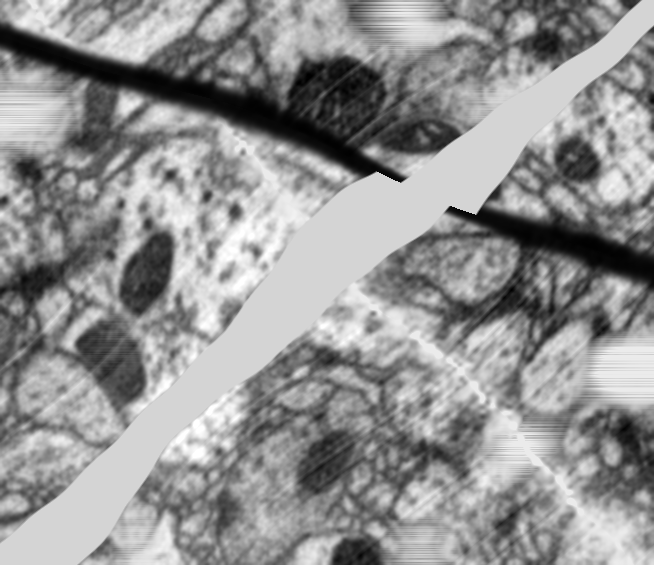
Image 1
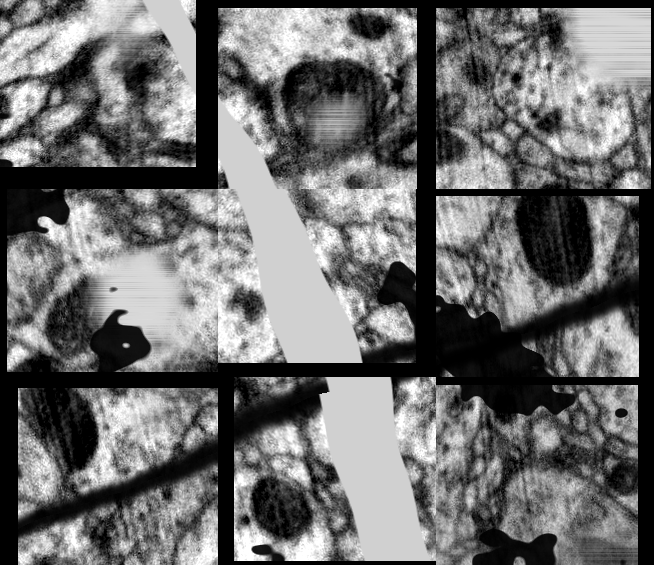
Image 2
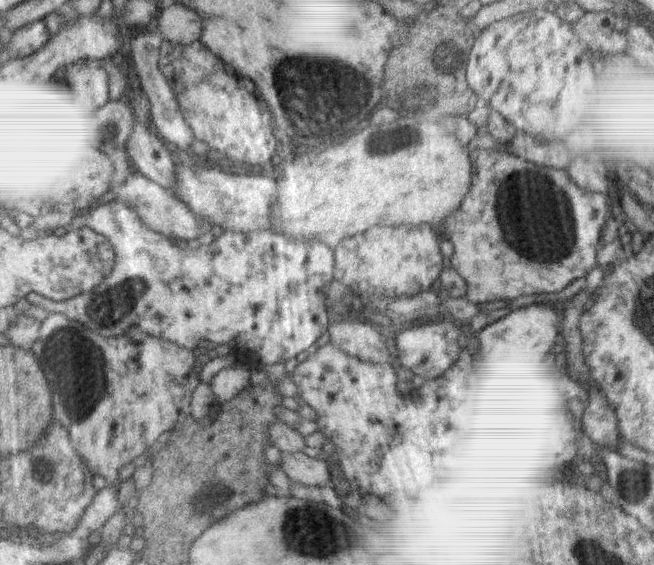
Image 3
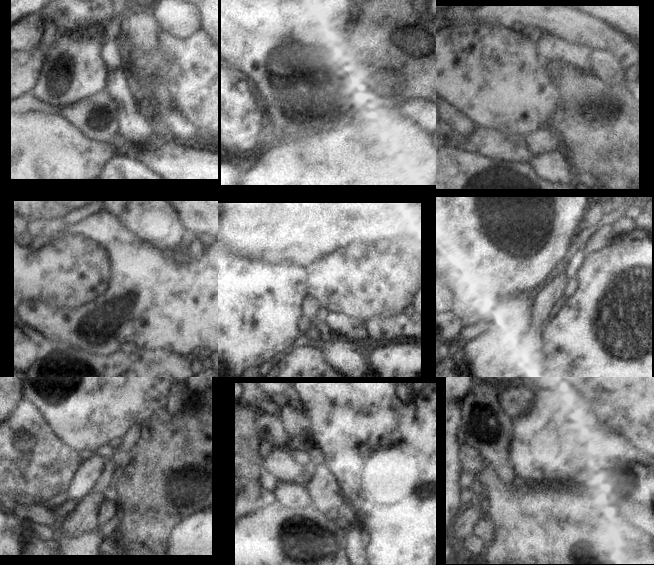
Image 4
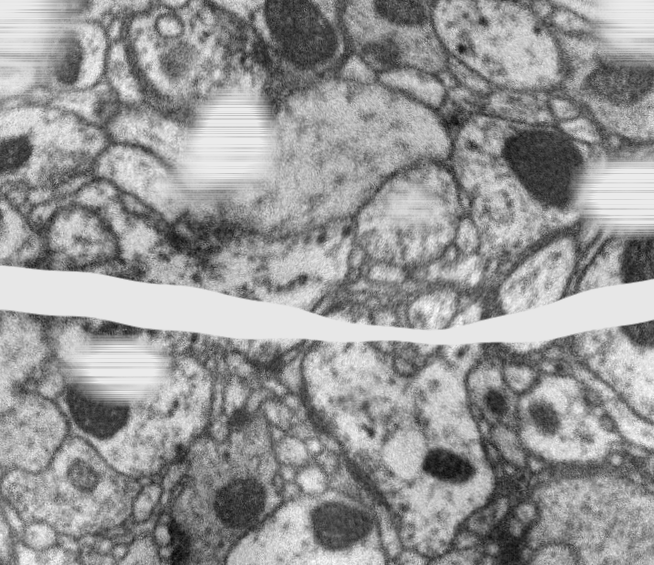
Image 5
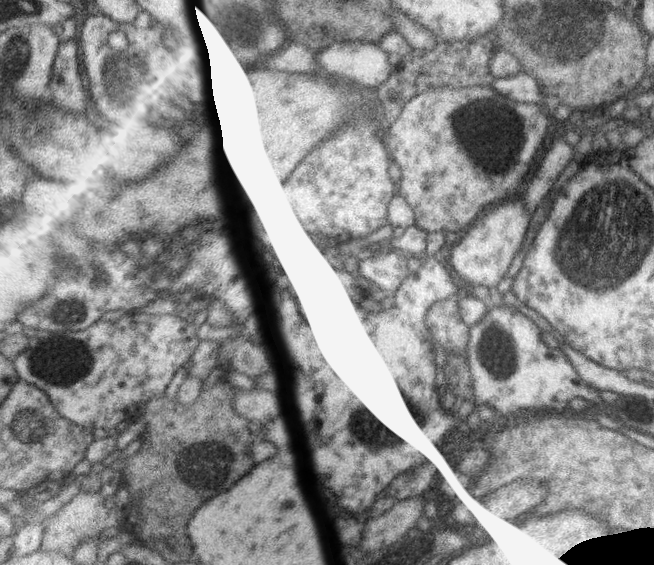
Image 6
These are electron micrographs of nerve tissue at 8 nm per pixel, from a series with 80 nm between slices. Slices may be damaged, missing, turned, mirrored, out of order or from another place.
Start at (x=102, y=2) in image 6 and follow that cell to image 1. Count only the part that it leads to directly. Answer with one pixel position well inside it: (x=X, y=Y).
(x=224, y=20)

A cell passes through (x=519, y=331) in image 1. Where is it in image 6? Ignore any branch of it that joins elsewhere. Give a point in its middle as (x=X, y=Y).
(x=385, y=270)

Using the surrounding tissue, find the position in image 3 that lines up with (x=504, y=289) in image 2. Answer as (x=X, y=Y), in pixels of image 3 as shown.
(x=476, y=267)

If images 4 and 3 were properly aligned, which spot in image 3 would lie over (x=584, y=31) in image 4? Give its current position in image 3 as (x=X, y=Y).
(x=612, y=6)

